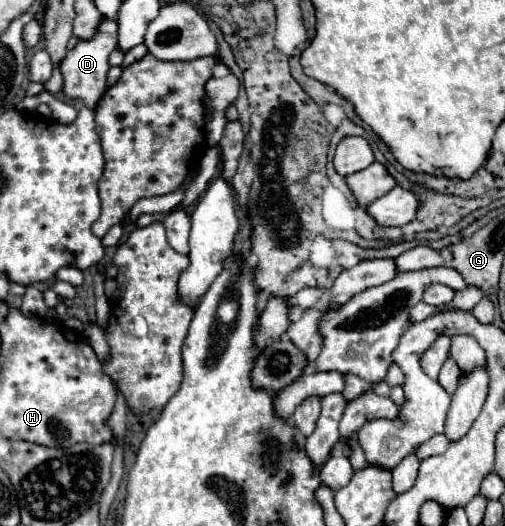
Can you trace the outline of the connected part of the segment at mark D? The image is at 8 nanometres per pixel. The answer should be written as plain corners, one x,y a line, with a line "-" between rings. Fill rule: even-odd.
102,18
100,24
98,24
98,32
94,34
94,38
90,40
78,40
78,44
68,50
66,58
62,60
60,64
60,70
62,70
62,76
64,76
64,94
66,96
78,96
82,100
82,104
90,110
96,110
100,98
104,96
106,92
106,80
108,80
108,70
110,70
110,64
108,64
108,56
110,52
118,46
118,40
116,40
116,20
112,18

